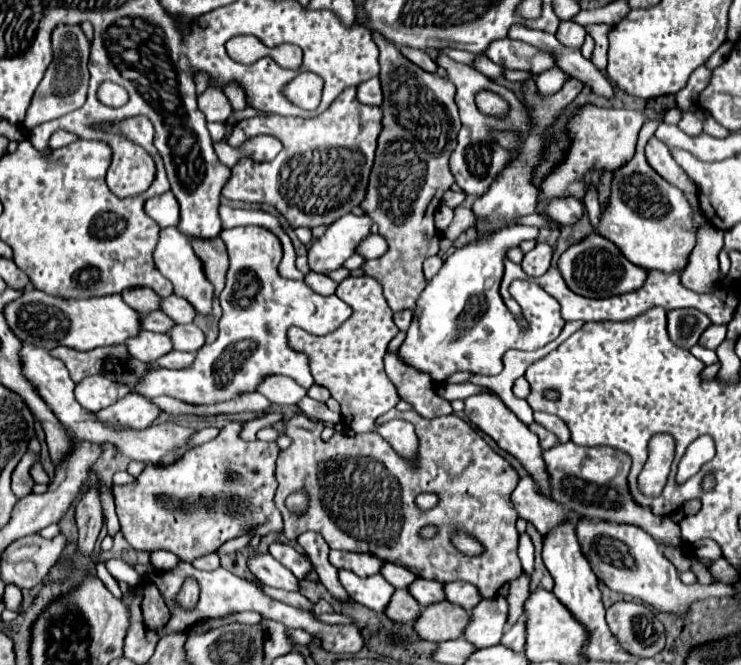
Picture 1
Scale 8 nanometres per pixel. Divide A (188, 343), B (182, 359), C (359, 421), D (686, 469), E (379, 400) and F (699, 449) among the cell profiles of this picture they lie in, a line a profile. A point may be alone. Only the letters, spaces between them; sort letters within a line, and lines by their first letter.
A
B
C E
D F

